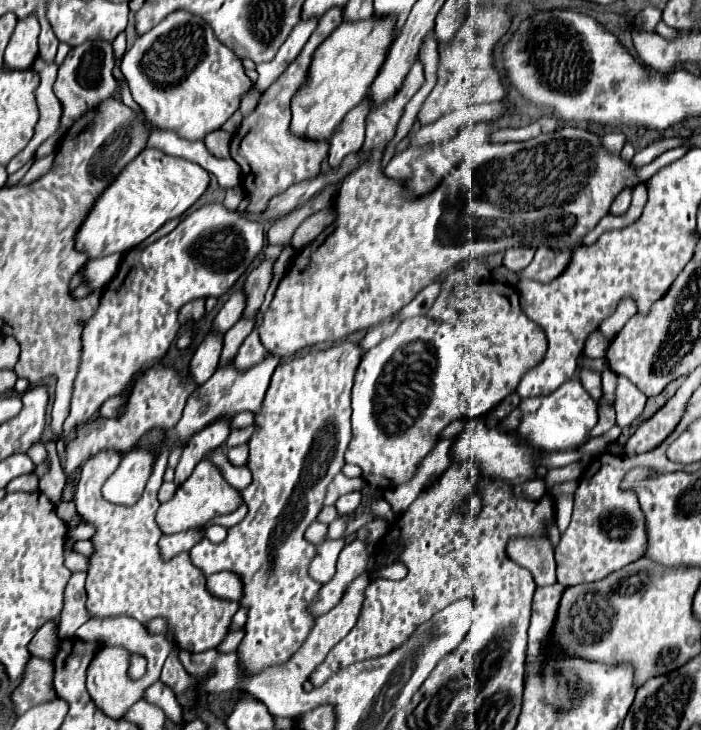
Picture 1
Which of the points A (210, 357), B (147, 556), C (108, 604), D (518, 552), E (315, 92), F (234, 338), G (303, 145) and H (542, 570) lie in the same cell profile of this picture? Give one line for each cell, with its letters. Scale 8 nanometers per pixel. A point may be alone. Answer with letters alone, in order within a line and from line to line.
A
B C
D H
E
F
G

